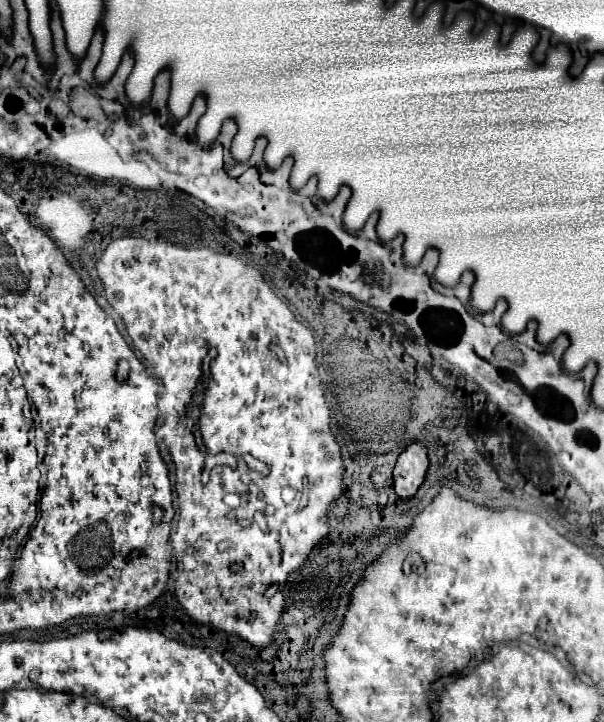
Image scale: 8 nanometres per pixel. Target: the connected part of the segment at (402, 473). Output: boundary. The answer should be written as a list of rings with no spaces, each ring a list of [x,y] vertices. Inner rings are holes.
[[[413,440],[399,454],[399,460],[395,464],[395,470],[393,470],[395,492],[401,498],[411,498],[425,478],[427,466],[429,466],[429,460],[427,460],[425,444],[419,442],[419,440]]]

